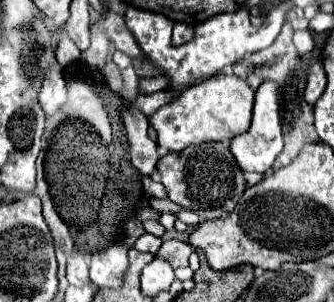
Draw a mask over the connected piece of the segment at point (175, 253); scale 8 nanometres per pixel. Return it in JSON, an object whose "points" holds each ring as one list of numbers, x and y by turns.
{"points":[[164,241,158,255,168,259,170,265,176,269,176,267,188,267,188,257,192,253,192,247,184,241]]}

